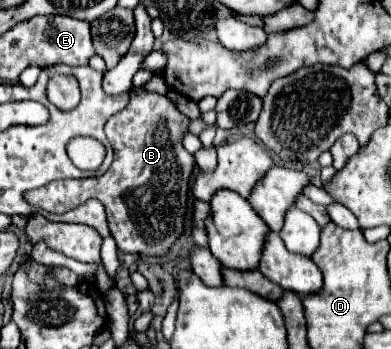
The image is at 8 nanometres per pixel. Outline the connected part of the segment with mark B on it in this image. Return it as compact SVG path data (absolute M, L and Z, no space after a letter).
M140 87L136 95L130 95L128 107L106 123L106 137L114 149L114 161L104 175L52 181L46 187L30 191L26 199L50 213L66 213L94 197L106 209L108 227L120 251L164 255L182 233L188 181L194 169L194 157L182 147L186 129L188 117L176 111L176 105L168 97L148 93Z

